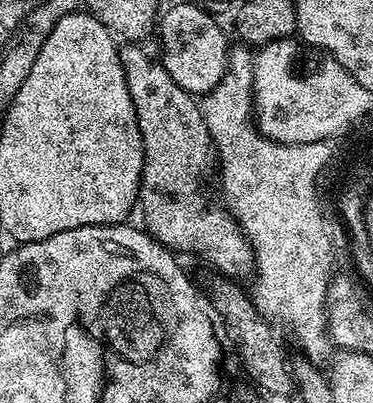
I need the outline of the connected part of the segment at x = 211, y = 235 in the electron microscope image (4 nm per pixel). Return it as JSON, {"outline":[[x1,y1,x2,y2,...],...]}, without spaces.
{"outline":[[127,43,119,51,118,57,120,62,124,66,124,78,126,79,126,85,128,86,128,92,132,94,132,104,136,110,136,118,138,119,138,125,140,126,140,138,142,139,142,184,138,187,138,200,140,201,140,212,142,208,142,220,147,232,150,233,151,238,156,242,160,242,165,248,169,248,171,252,175,254,183,254,182,252,195,252,198,256,203,256,206,260,211,260,216,267,219,268,223,277,231,280,241,281,242,276,247,278,255,275,256,269,254,267,254,249,250,246,250,241,246,239,246,236,242,233,242,228,238,224,238,221,230,215,229,211,221,203,213,204,210,201,210,196,206,193,206,188,202,185,202,175,209,170,210,167,215,167,216,164,216,149,214,146,214,139,210,137,210,131,208,126,204,122,204,114,202,113,199,101,195,99,193,95,185,92,180,86,172,80,172,75,168,74,168,70,157,59,154,60,148,53,142,49,137,43]]}

